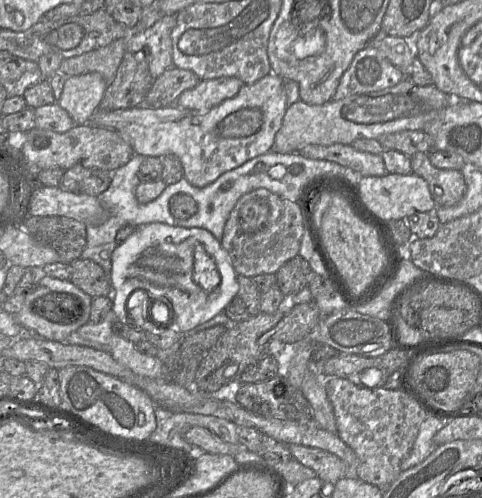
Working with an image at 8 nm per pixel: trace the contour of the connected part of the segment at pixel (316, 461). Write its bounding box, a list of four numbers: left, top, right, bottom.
[288,444,347,482]

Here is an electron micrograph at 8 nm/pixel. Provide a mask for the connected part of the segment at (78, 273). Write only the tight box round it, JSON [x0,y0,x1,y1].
[70,258,112,297]

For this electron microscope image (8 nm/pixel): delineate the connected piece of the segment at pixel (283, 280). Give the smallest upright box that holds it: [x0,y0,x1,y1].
[276,254,311,297]

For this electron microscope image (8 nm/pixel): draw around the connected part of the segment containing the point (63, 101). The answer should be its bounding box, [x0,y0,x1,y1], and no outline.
[57,72,107,124]

